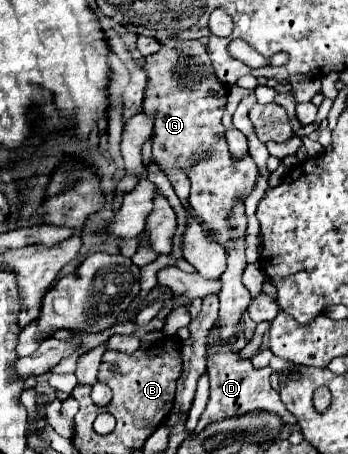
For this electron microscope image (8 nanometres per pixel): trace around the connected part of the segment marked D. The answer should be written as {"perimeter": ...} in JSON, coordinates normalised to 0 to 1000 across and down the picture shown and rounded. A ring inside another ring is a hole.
{"perimeter":[[[664,760],[635,764],[635,773],[624,778],[601,778],[595,782],[595,826],[601,826],[601,844],[606,844],[606,870],[601,870],[601,888],[595,901],[583,905],[560,954],[572,954],[589,936],[612,932],[612,927],[635,927],[652,923],[675,910],[710,910],[721,901],[761,901],[779,910],[796,910],[816,930],[830,934],[853,934],[848,919],[825,905],[819,892],[802,879],[802,866],[784,857],[779,848],[779,813],[733,813],[721,804],[716,791],[687,791],[681,778],[664,778]]]}

